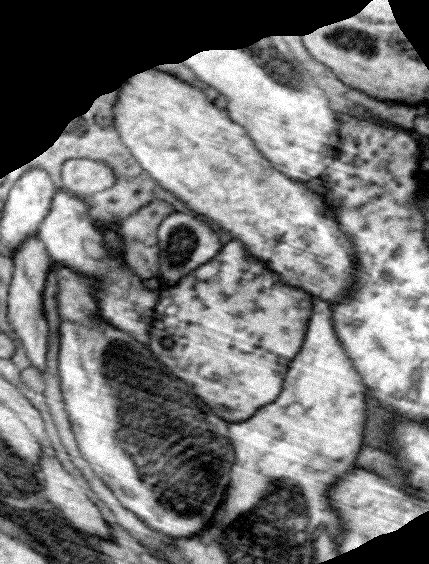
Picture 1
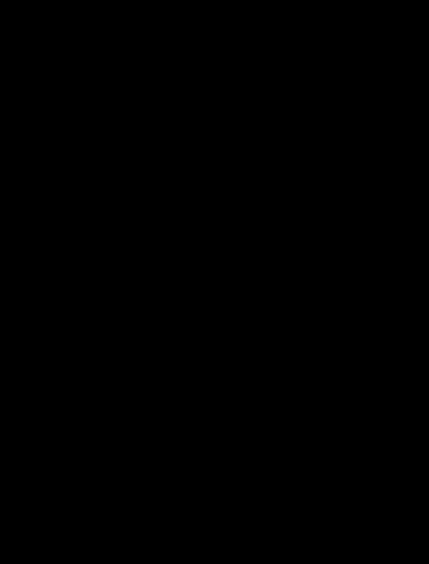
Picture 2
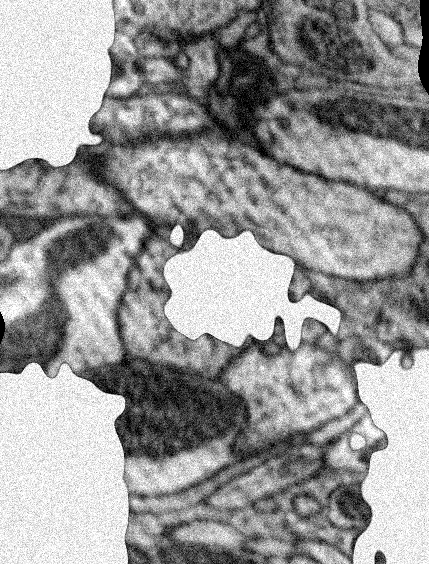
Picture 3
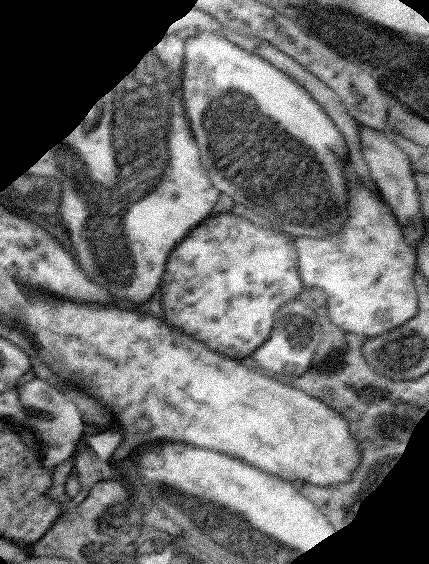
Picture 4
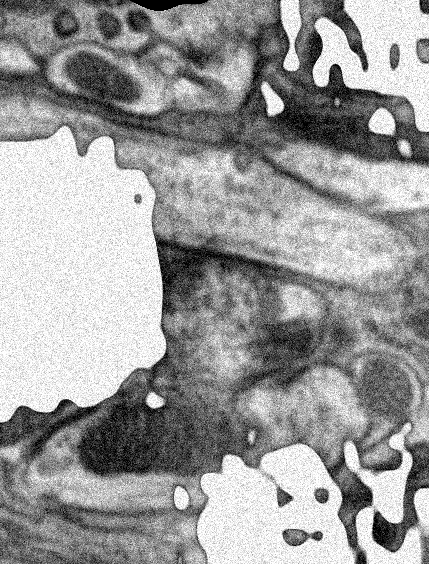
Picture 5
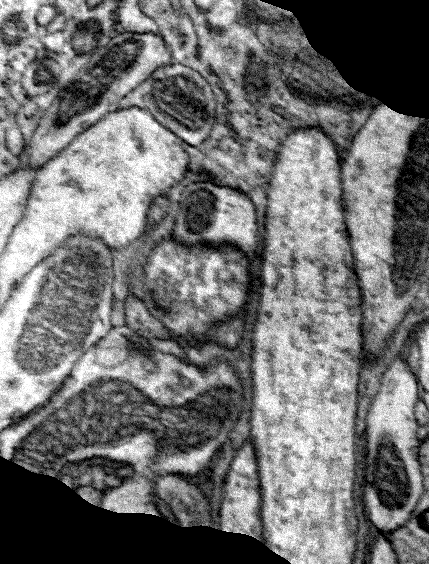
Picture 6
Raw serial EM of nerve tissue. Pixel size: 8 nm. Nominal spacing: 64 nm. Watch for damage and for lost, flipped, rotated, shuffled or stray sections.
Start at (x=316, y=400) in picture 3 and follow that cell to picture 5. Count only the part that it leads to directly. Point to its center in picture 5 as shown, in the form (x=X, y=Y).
(x=295, y=433)

